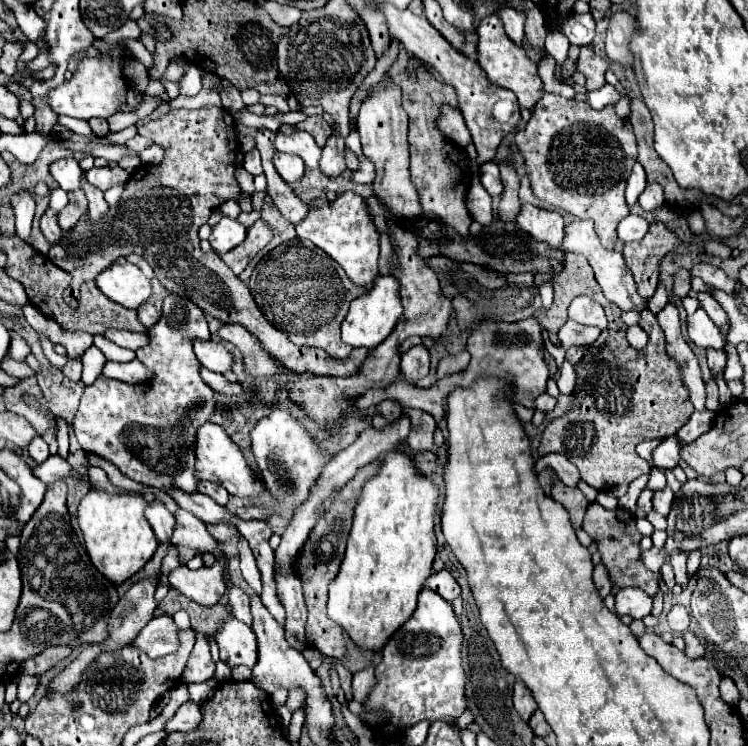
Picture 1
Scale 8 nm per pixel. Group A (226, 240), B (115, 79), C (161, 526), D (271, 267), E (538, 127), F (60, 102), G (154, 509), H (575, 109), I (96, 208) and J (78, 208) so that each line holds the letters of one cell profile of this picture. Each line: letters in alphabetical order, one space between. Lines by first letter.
A
B F
C G
D
E H
I
J

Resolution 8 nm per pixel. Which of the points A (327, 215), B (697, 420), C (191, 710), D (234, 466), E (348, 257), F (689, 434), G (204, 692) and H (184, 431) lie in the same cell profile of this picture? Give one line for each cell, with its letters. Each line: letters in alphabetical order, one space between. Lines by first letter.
A E
B F
C
D
G
H

